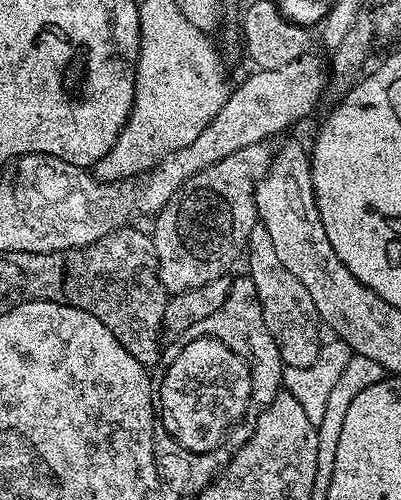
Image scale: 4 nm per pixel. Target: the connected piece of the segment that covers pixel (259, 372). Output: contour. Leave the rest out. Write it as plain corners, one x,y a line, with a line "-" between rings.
249,275
234,277
230,282
228,299
220,307
220,311
212,311
196,327
188,327
186,341
198,340
201,337
213,337
229,345
236,355
246,361
251,373
251,391
253,404
258,407
268,407
278,398
283,388
282,374
284,366
280,347
276,347
276,339
272,339
272,331
268,331
268,323
264,323
264,315
260,307
260,299
256,295
256,283

